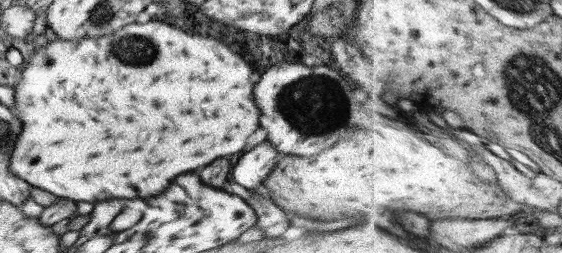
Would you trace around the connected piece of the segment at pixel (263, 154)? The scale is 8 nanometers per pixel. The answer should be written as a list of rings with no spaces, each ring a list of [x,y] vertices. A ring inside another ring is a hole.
[[[259,143],[251,151],[243,153],[231,169],[231,181],[248,190],[260,191],[263,180],[273,170],[277,151],[269,143]]]

